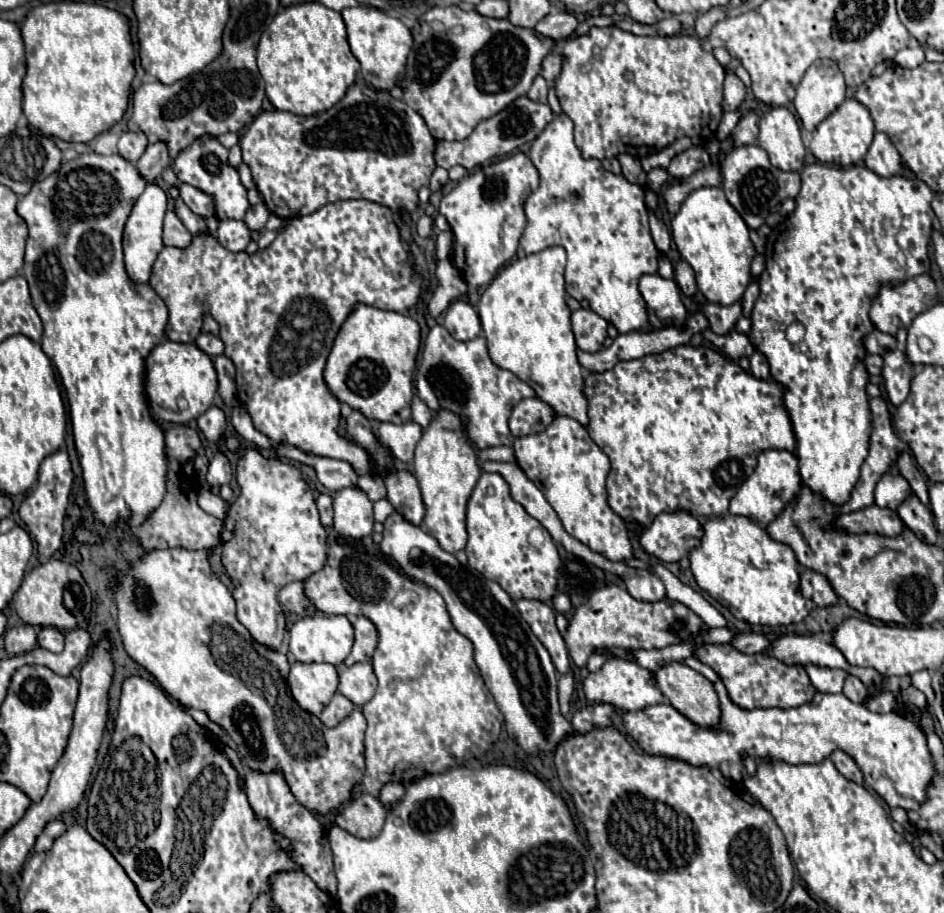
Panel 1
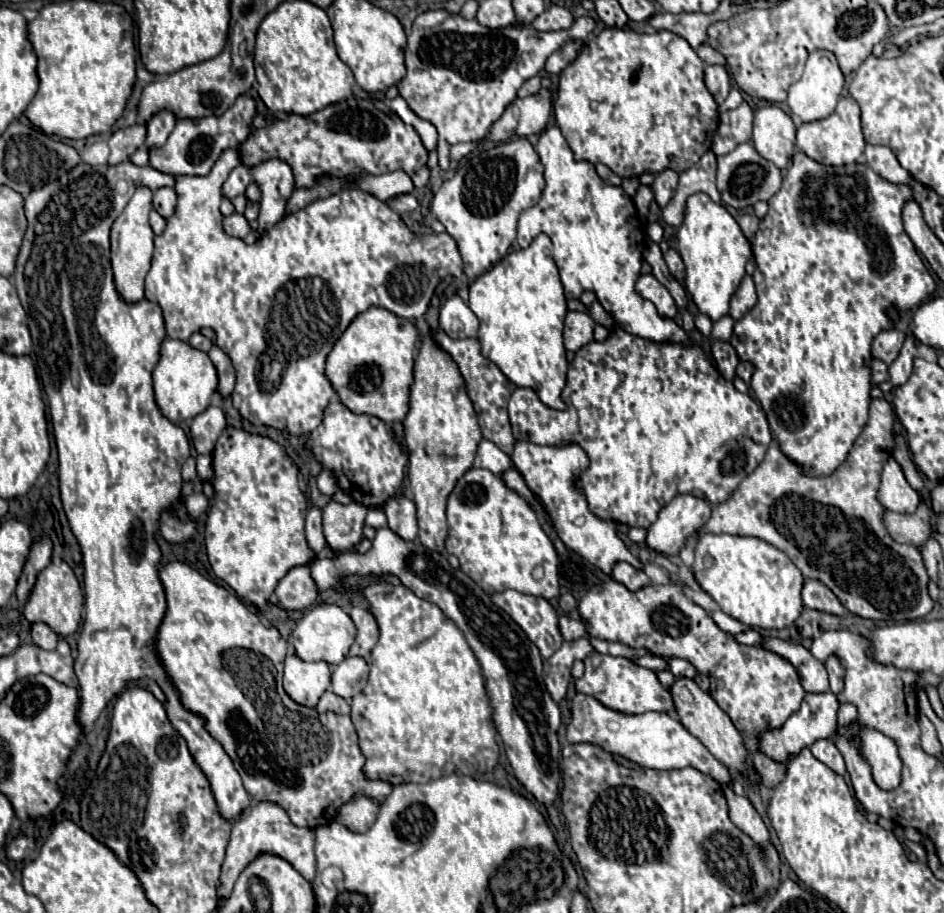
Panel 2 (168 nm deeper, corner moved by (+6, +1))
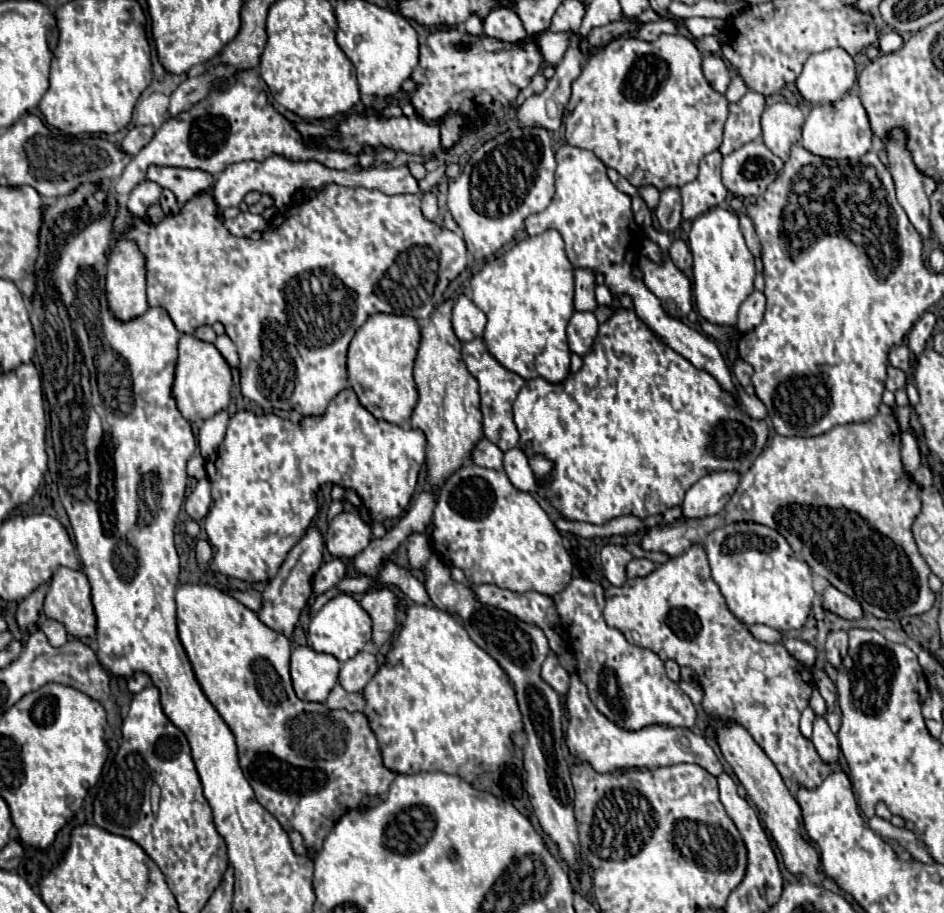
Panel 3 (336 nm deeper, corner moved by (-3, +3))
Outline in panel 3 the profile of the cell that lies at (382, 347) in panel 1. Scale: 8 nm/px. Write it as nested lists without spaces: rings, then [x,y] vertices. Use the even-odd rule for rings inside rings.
[[[372,315],[354,335],[348,349],[348,377],[360,403],[376,417],[394,425],[410,419],[418,401],[418,389],[412,379],[412,367],[420,343],[420,327],[416,335],[414,317]]]

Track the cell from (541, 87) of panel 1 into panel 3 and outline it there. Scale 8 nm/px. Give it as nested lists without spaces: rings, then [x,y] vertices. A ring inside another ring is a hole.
[[[538,73],[538,75],[534,75],[532,77],[532,81],[530,81],[530,85],[522,91],[522,97],[526,99],[528,95],[534,95],[534,93],[542,93],[546,89],[546,77],[542,75],[542,73]]]

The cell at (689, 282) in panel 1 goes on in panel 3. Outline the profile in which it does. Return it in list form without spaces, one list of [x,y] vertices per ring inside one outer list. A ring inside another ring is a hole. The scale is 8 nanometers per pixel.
[[[674,239],[672,245],[670,245],[670,249],[668,249],[668,253],[670,253],[674,265],[678,269],[682,269],[690,277],[692,275],[692,253],[690,253],[688,245],[682,239]]]

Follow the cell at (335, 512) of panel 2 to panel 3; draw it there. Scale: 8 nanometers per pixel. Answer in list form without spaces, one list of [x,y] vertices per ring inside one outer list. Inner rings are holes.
[[[340,513],[330,521],[326,533],[326,549],[332,557],[338,559],[352,559],[372,539],[370,527],[354,513]]]

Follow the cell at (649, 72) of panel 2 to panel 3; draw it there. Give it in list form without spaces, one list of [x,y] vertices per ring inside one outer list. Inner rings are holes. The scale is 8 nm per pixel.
[[[660,35],[652,43],[620,37],[592,53],[580,77],[572,83],[564,125],[570,145],[592,151],[606,167],[616,169],[634,187],[654,185],[662,191],[694,181],[700,159],[720,147],[726,117],[728,101],[704,79],[702,55],[696,45],[682,35]]]

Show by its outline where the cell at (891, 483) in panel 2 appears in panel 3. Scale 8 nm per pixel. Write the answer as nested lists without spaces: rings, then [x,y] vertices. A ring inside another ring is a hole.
[[[910,431],[902,433],[902,463],[906,471],[916,471],[920,467],[918,443]]]

